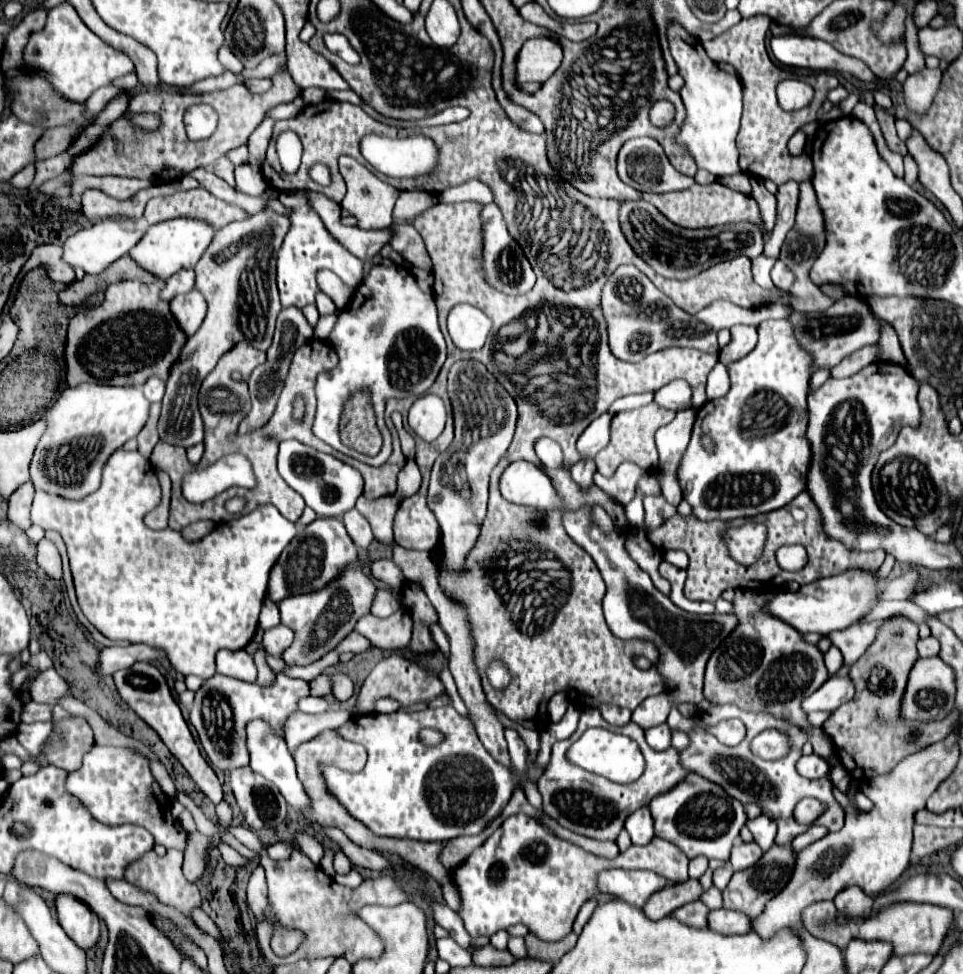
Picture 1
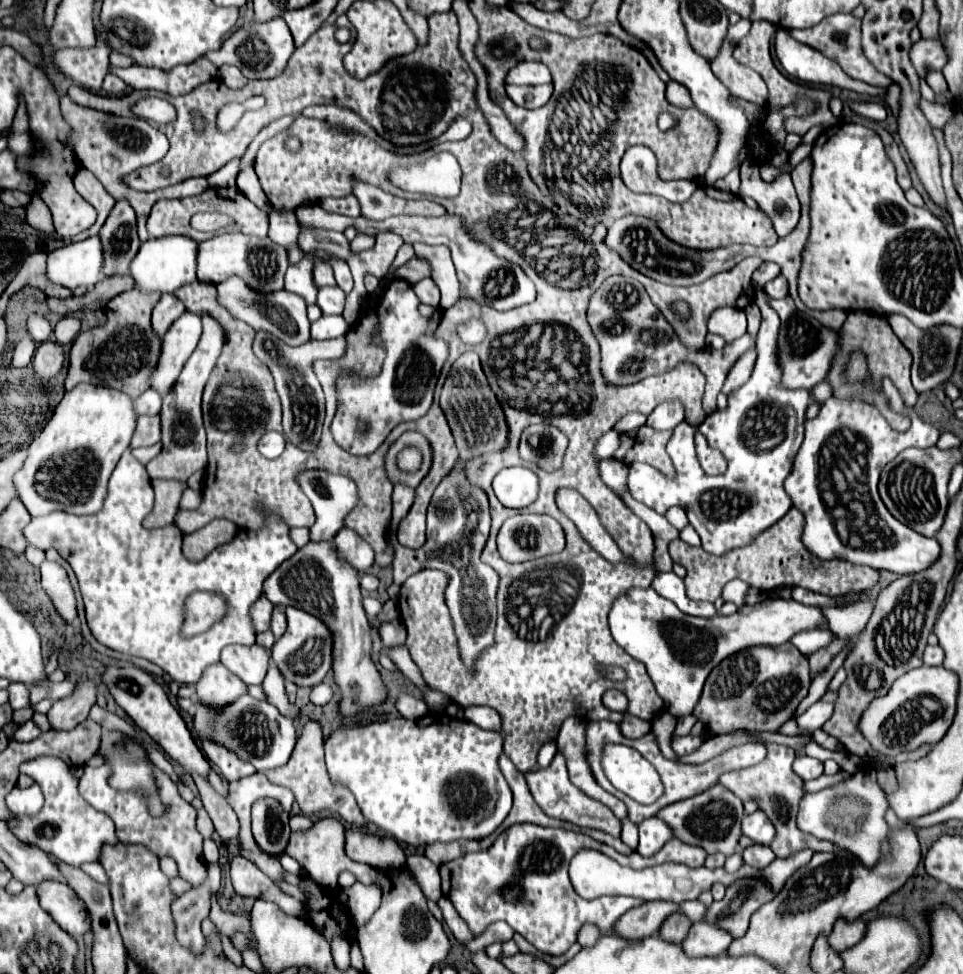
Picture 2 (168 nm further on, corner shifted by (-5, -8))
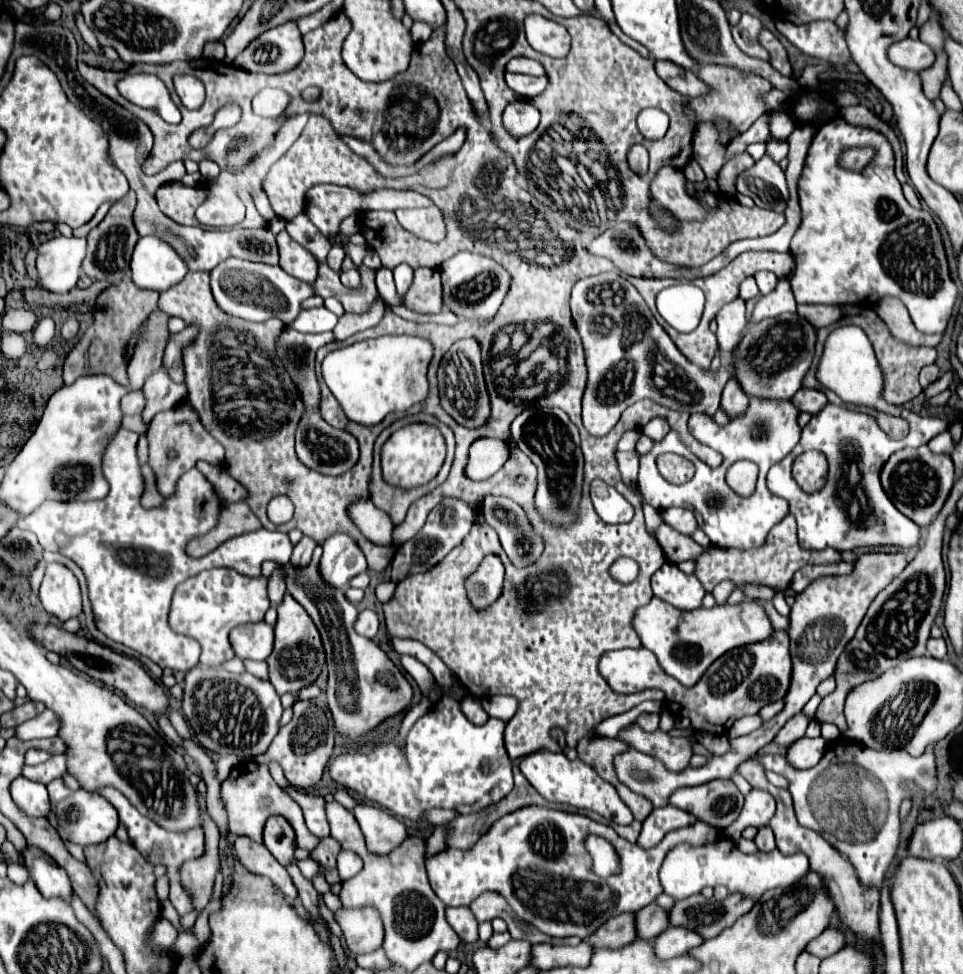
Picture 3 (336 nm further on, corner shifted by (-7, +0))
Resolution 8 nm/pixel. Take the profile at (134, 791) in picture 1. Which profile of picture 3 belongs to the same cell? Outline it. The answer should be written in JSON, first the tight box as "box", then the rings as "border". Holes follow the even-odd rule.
{"box":[97,788,205,916],"border":[[[103,788],[103,790],[97,790],[101,796],[105,796],[119,812],[119,828],[117,828],[117,838],[119,840],[127,840],[131,842],[151,864],[163,864],[167,868],[167,876],[169,876],[169,900],[171,904],[175,906],[175,910],[179,912],[179,916],[191,912],[191,898],[189,894],[183,890],[181,886],[181,880],[179,880],[179,866],[185,862],[185,860],[191,860],[191,858],[197,858],[203,854],[203,846],[205,846],[205,836],[203,836],[203,830],[201,828],[195,828],[195,830],[187,830],[187,832],[169,832],[161,826],[157,826],[153,820],[141,816],[137,812],[137,808],[115,788]]]}

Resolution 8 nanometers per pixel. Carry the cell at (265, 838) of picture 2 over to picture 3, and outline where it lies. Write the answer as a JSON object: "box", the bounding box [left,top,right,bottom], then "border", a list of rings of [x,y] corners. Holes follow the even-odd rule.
{"box":[263,816,295,866],"border":[[[271,816],[263,830],[263,844],[269,848],[269,852],[283,864],[289,866],[295,862],[295,832],[291,824],[283,816]]]}

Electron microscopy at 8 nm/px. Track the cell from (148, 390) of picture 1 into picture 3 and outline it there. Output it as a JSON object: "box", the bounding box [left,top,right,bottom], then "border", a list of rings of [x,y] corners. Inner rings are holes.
{"box":[121,392,145,416],"border":[[[127,392],[123,398],[121,398],[121,412],[123,416],[133,416],[133,414],[139,414],[145,406],[145,398],[143,398],[143,392]]]}

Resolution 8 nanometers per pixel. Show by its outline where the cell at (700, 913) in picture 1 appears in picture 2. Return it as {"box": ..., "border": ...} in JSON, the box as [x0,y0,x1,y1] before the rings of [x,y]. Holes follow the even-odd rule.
{"box":[659,912,691,944],"border":[[[675,912],[675,914],[671,914],[671,916],[663,922],[663,926],[661,926],[661,930],[659,930],[659,936],[661,936],[663,940],[681,944],[681,942],[687,938],[689,928],[691,928],[691,920],[689,920],[685,914]]]}

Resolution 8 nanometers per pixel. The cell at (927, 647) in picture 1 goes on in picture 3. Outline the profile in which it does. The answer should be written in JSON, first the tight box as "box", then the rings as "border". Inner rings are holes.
{"box":[927,638,947,658],"border":[[[929,638],[927,642],[927,654],[933,658],[945,658],[947,656],[947,644],[943,638]]]}

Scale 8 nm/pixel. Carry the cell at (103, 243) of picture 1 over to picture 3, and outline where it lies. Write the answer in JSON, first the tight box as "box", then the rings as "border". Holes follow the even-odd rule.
{"box":[37,236,85,292],"border":[[[55,236],[37,248],[39,286],[51,292],[71,290],[81,276],[81,262],[85,258],[85,238]]]}

